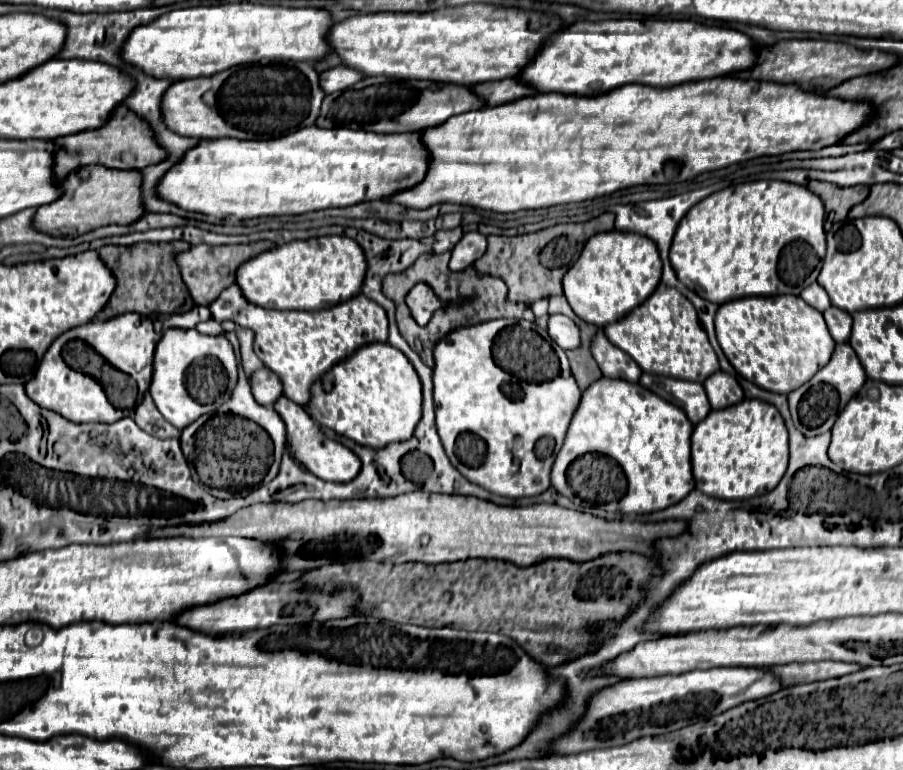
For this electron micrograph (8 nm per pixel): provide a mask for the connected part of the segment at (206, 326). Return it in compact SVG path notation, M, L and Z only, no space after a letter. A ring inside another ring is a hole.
M205 320L205 322L199 322L197 324L197 330L199 332L207 332L207 334L227 334L223 328L221 328L221 324L219 322L215 322L215 320Z

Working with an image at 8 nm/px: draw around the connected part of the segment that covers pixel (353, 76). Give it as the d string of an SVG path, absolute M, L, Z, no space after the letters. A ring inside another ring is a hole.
M337 66L337 68L331 68L331 70L321 74L321 86L327 94L331 94L331 92L337 92L337 90L347 90L363 78L365 78L363 72L359 72L355 68Z

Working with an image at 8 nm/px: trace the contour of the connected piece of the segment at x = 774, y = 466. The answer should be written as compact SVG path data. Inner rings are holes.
M745 398L739 404L711 410L705 420L695 424L691 434L695 488L723 500L745 500L771 492L787 470L787 436L779 410L763 400Z

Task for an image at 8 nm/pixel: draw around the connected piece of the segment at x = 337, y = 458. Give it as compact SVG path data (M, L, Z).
M281 396L273 404L273 408L281 416L281 420L285 422L285 428L287 428L287 446L289 446L291 458L299 460L305 466L305 470L309 470L311 474L315 474L321 480L331 480L331 482L353 480L353 476L361 468L359 458L349 448L345 448L343 444L327 438L319 430L319 426L313 422L311 416L307 416L307 412L303 412L303 406L297 406L291 400L287 400L285 396Z

